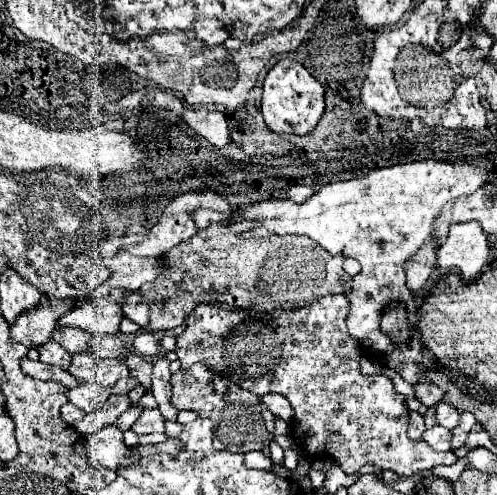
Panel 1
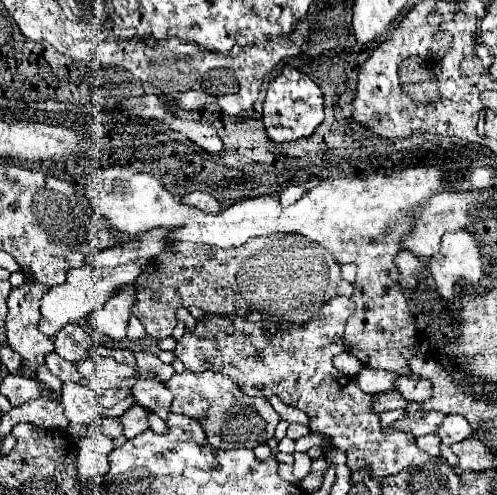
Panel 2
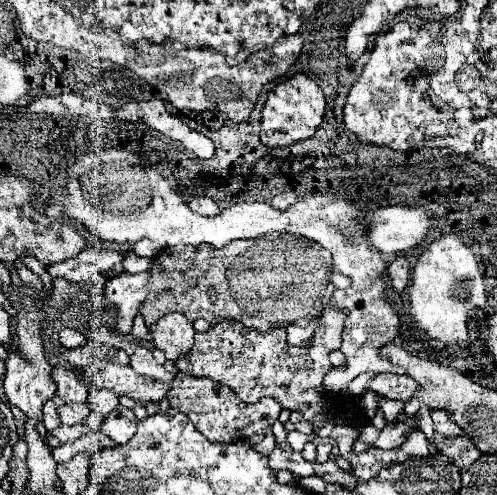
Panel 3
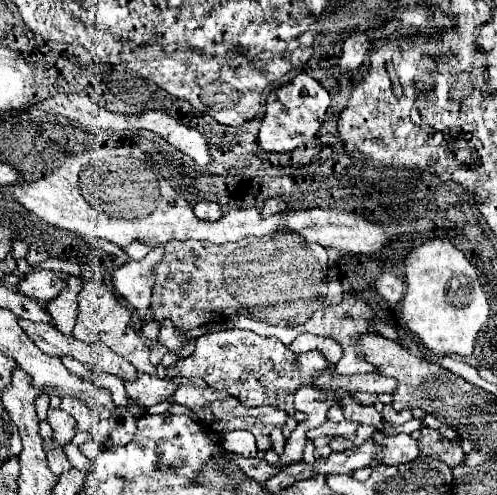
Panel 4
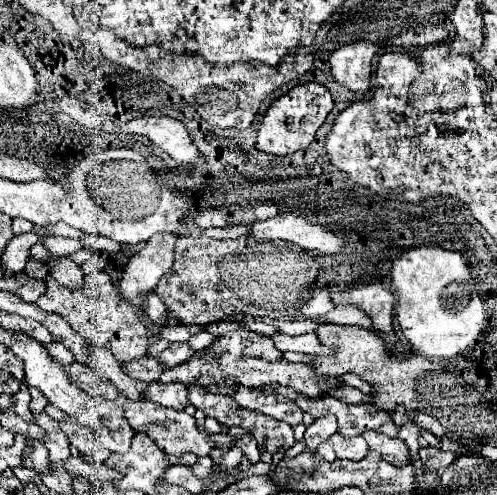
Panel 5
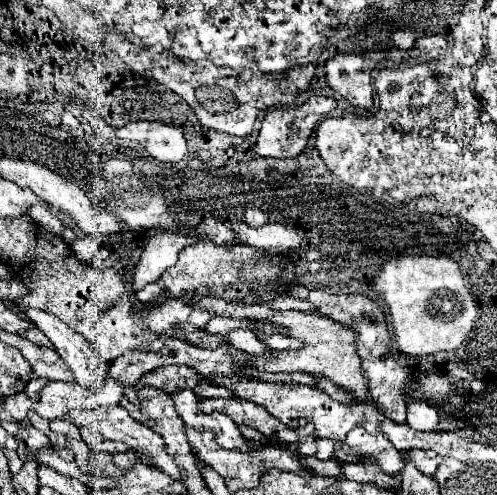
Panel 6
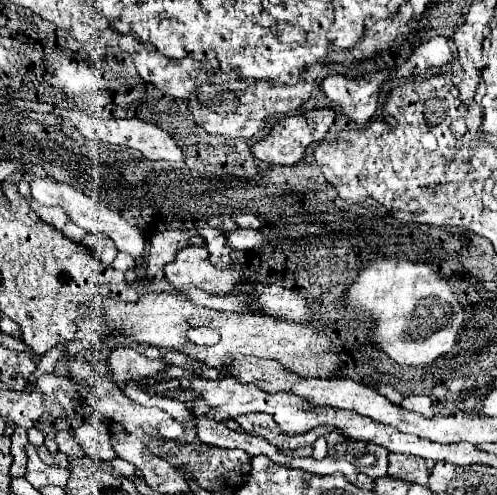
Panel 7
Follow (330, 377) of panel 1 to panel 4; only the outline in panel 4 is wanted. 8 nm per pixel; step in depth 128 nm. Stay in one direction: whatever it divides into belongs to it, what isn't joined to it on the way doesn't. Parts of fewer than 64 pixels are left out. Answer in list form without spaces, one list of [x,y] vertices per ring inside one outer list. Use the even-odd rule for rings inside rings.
[[[224,328],[220,332],[210,332],[194,342],[194,352],[184,360],[166,368],[168,376],[202,378],[210,388],[224,390],[236,396],[244,406],[278,406],[298,422],[306,420],[304,412],[294,408],[294,394],[300,386],[312,384],[312,378],[328,368],[328,360],[322,352],[308,352],[306,356],[294,354],[276,336],[258,336],[250,330]],[[264,364],[272,364],[270,370],[262,372]]]

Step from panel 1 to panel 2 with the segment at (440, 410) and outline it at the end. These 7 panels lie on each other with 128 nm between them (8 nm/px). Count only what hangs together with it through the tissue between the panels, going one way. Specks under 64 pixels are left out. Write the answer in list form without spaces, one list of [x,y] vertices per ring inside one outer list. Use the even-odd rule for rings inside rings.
[[[420,410],[420,412],[414,412],[414,414],[408,414],[404,420],[396,422],[396,426],[390,426],[386,430],[402,430],[402,432],[410,432],[412,436],[422,436],[422,434],[430,434],[430,432],[436,432],[442,424],[442,420],[446,418],[446,414],[442,412],[426,412],[426,410]]]

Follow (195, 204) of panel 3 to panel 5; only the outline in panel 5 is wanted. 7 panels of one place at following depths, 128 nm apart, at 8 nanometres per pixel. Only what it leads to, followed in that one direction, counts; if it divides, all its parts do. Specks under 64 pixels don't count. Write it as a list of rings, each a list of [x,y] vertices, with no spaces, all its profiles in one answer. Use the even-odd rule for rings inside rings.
[[[208,208],[208,210],[200,210],[196,216],[196,224],[202,228],[210,228],[210,226],[228,226],[226,224],[226,216],[216,210],[216,208]]]

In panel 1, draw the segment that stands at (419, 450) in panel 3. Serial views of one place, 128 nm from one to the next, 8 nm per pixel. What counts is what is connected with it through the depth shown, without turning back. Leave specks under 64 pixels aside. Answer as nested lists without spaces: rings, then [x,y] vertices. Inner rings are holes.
[[[434,426],[430,430],[424,432],[422,440],[432,446],[434,450],[450,450],[450,440],[452,440],[452,432],[442,428],[442,426]]]

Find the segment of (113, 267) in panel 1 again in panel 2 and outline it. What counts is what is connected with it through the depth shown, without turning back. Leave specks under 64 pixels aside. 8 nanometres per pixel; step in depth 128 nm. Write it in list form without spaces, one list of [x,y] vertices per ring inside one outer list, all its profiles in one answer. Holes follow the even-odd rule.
[[[134,262],[124,264],[124,266],[116,266],[116,268],[82,266],[78,270],[70,270],[66,274],[66,282],[60,284],[60,298],[56,298],[56,286],[54,286],[54,288],[50,288],[50,292],[40,302],[40,320],[38,320],[40,332],[44,332],[44,336],[48,336],[48,338],[54,338],[54,334],[64,324],[82,320],[92,310],[102,308],[106,304],[106,300],[110,300],[124,284],[134,284],[136,278],[140,276],[140,272],[142,272],[142,266],[138,266]]]

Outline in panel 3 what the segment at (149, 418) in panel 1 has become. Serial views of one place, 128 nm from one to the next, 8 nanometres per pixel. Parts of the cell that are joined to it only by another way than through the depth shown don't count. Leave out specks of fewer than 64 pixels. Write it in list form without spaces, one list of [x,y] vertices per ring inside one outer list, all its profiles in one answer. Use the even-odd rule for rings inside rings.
[[[118,406],[106,416],[106,420],[102,424],[102,432],[106,436],[110,436],[116,444],[126,444],[136,432],[136,422],[138,420],[132,410]]]

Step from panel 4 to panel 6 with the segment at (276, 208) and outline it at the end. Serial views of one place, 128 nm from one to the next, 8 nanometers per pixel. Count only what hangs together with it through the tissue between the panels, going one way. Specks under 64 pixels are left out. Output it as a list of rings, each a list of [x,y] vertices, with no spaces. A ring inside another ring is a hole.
[[[247,208],[243,221],[254,228],[258,228],[268,222],[268,214],[258,208]]]

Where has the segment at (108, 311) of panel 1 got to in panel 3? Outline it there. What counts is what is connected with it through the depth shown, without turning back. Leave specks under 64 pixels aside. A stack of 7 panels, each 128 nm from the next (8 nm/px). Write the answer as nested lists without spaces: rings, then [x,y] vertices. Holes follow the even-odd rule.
[[[120,272],[112,276],[106,284],[106,308],[116,316],[112,330],[128,334],[132,322],[138,314],[138,306],[146,300],[148,294],[148,272],[128,274]]]

